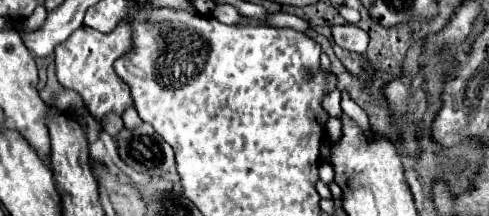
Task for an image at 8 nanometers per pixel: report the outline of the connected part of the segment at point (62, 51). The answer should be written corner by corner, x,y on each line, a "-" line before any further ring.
122,22
110,34
98,34
96,30
92,30
88,26
80,26
76,30
76,34
72,34
72,38
68,38
68,42
62,42
54,50
58,82
64,88
76,90
84,98
86,108
94,118
102,118
108,112
122,114
122,110
132,104
132,96
128,92
128,86
124,82
120,82
112,64
116,58
126,54
130,50
130,46
132,46
132,40
130,40
128,22

